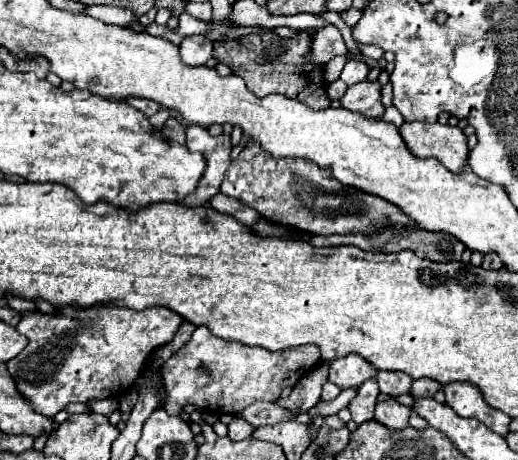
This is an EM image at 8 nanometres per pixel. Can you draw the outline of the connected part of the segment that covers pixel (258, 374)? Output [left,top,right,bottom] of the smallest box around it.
[161,327,321,415]

